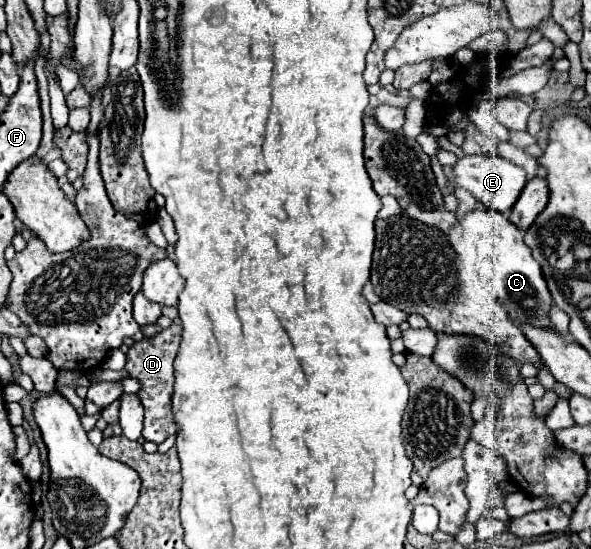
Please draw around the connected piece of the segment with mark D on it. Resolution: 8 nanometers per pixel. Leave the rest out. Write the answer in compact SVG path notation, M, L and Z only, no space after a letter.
M171 325L169 329L161 331L153 339L141 339L127 351L127 365L125 371L129 377L135 377L141 383L141 391L137 393L143 407L145 407L145 423L143 423L143 437L145 441L163 443L169 435L177 433L173 411L171 411L171 397L173 397L173 361L177 357L177 349L181 343L181 325Z

